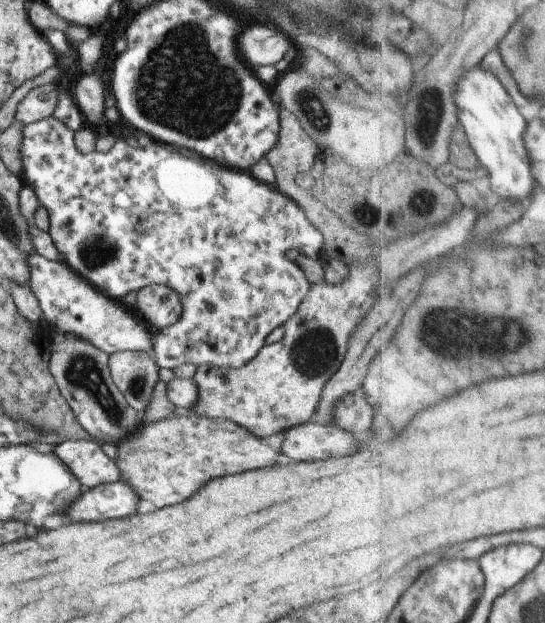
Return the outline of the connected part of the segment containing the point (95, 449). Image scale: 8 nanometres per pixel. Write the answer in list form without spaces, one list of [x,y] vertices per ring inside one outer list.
[[[77,440],[64,441],[54,445],[54,453],[66,463],[66,466],[74,473],[82,488],[91,489],[96,485],[113,483],[120,480],[117,464],[108,457],[96,441]]]

